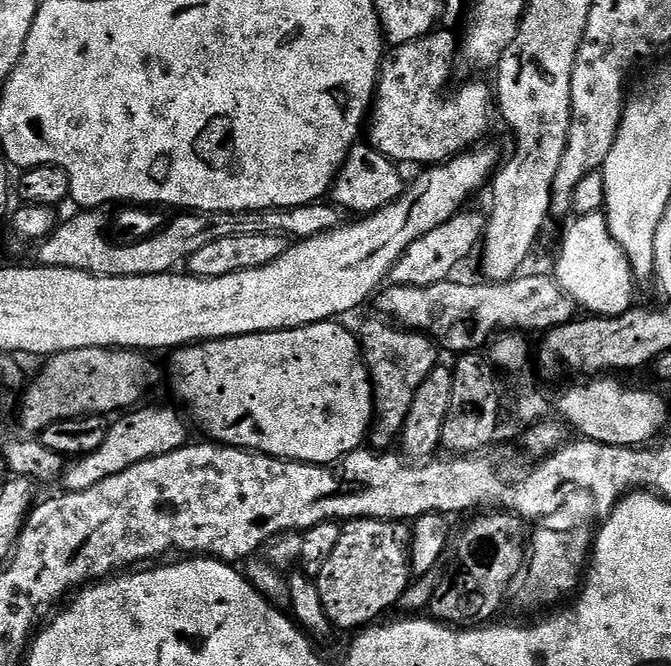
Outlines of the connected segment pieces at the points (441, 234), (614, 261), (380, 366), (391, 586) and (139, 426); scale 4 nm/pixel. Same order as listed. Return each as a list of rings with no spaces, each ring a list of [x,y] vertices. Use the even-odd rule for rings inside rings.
[[[461,210],[455,216],[450,217],[442,226],[430,230],[430,234],[422,234],[418,242],[414,242],[398,258],[398,262],[392,267],[390,277],[392,284],[409,284],[410,286],[430,286],[434,282],[442,282],[453,275],[452,272],[472,251],[481,247],[484,238],[484,225],[486,223],[483,215],[476,212]]]
[[[603,211],[576,216],[564,232],[560,253],[556,256],[554,275],[562,290],[585,313],[593,316],[617,316],[634,306],[638,281],[618,242],[608,229],[608,217]]]
[[[387,318],[380,320],[368,320],[361,328],[358,328],[358,339],[364,354],[364,365],[368,367],[368,375],[372,378],[372,407],[374,415],[370,429],[370,444],[376,450],[388,450],[399,441],[400,431],[406,422],[406,414],[410,414],[410,406],[414,403],[414,394],[418,394],[418,386],[430,370],[438,366],[436,352],[438,345],[431,336],[425,336],[423,332],[403,327]]]
[[[349,520],[342,527],[342,538],[338,541],[338,547],[332,552],[331,557],[322,566],[322,574],[314,577],[318,586],[318,594],[322,594],[322,606],[326,610],[326,618],[330,618],[333,629],[352,628],[351,630],[363,630],[379,621],[383,612],[388,612],[391,608],[395,609],[399,605],[402,594],[413,583],[412,561],[410,553],[412,551],[412,530],[407,523],[393,522],[390,520]]]
[[[137,407],[113,419],[106,434],[106,442],[102,442],[102,446],[98,446],[98,450],[90,454],[75,457],[65,467],[62,477],[63,491],[90,490],[90,486],[98,486],[98,482],[102,482],[105,478],[122,474],[122,470],[130,470],[130,466],[138,462],[146,462],[146,458],[158,458],[162,454],[170,454],[189,443],[188,424],[178,413],[167,412],[164,408],[144,407]]]

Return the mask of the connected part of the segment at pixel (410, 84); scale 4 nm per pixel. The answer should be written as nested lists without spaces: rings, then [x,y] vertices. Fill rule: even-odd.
[[[433,30],[427,36],[414,42],[389,47],[382,57],[380,79],[376,81],[376,95],[366,124],[366,140],[374,150],[386,158],[395,160],[397,165],[420,164],[431,166],[442,164],[479,145],[488,132],[488,119],[494,116],[494,92],[480,80],[468,80],[457,92],[448,92],[448,79],[452,67],[458,60],[458,40],[448,32]]]

